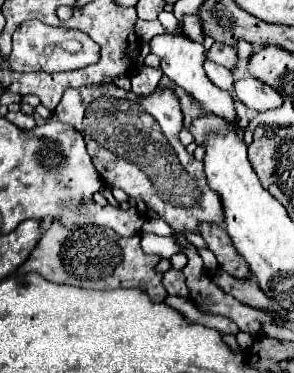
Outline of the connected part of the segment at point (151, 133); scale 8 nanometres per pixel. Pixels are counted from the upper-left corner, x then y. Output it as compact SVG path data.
M114 83L78 89L68 87L54 115L58 121L76 127L76 131L84 135L102 181L112 189L126 191L136 201L144 219L154 215L166 221L176 233L192 231L196 235L200 235L202 223L224 223L220 195L208 187L204 163L188 155L178 141L182 111L172 91L154 91L146 99L138 99L132 91L126 93Z

